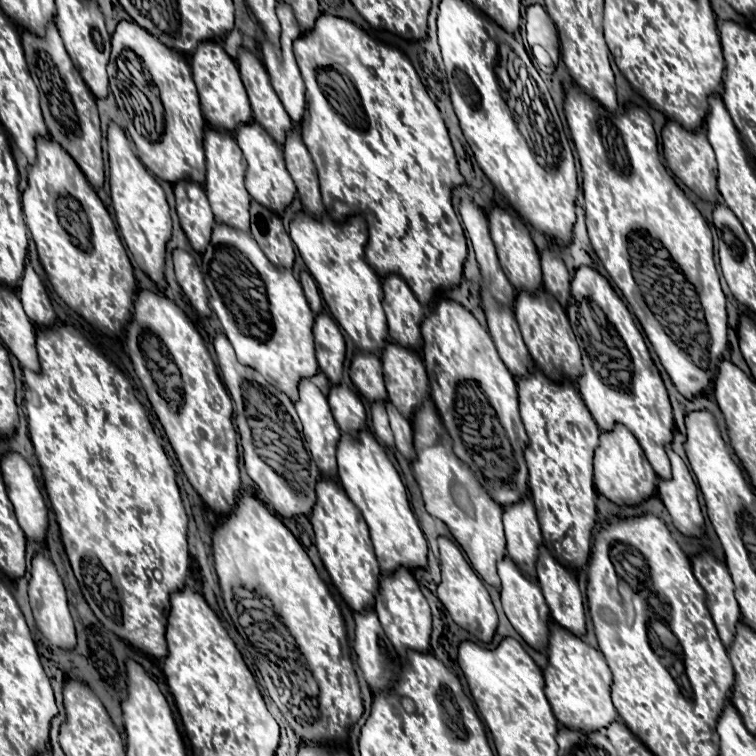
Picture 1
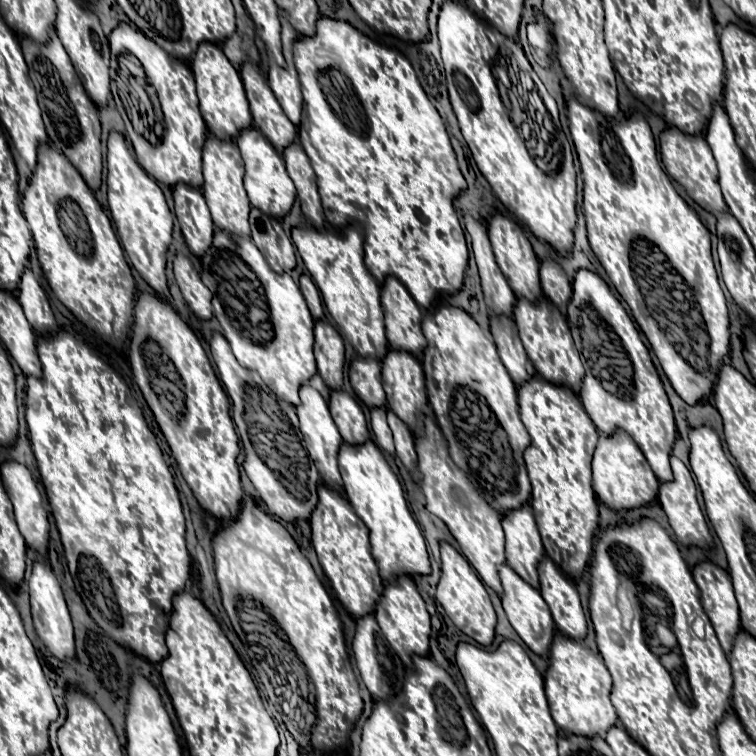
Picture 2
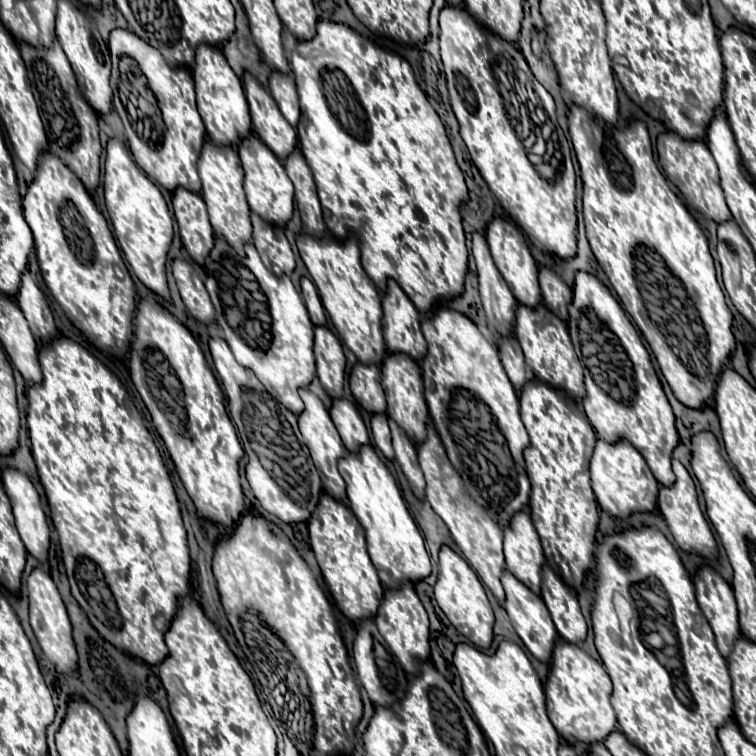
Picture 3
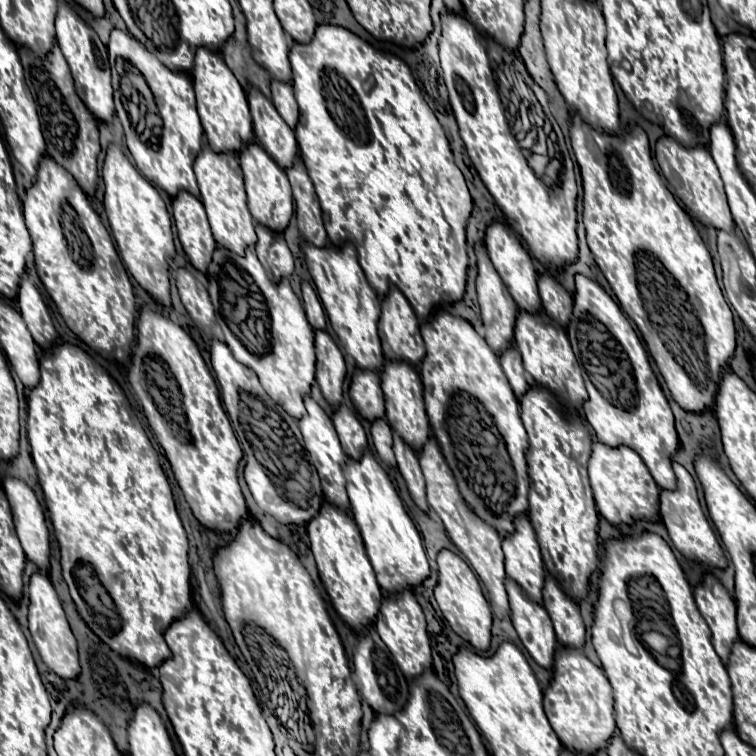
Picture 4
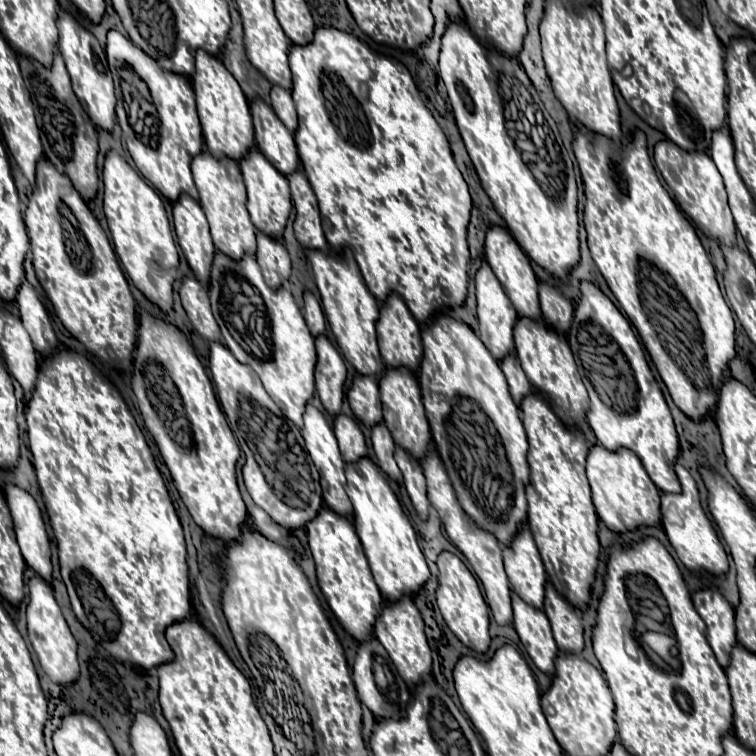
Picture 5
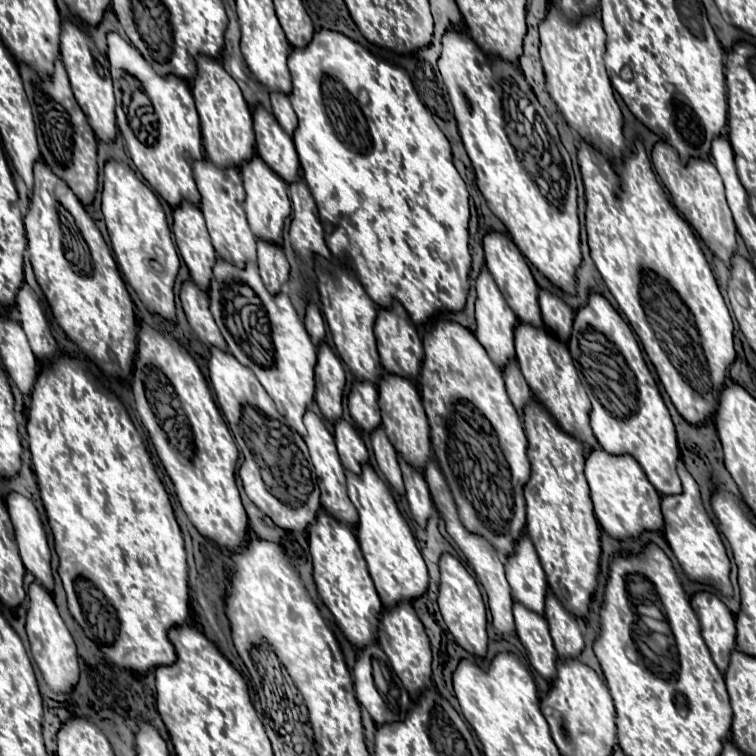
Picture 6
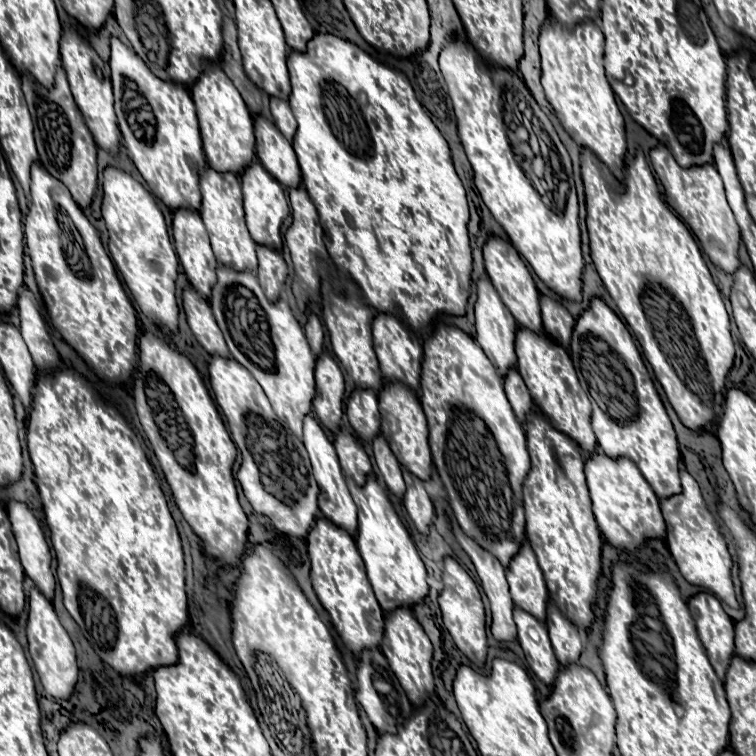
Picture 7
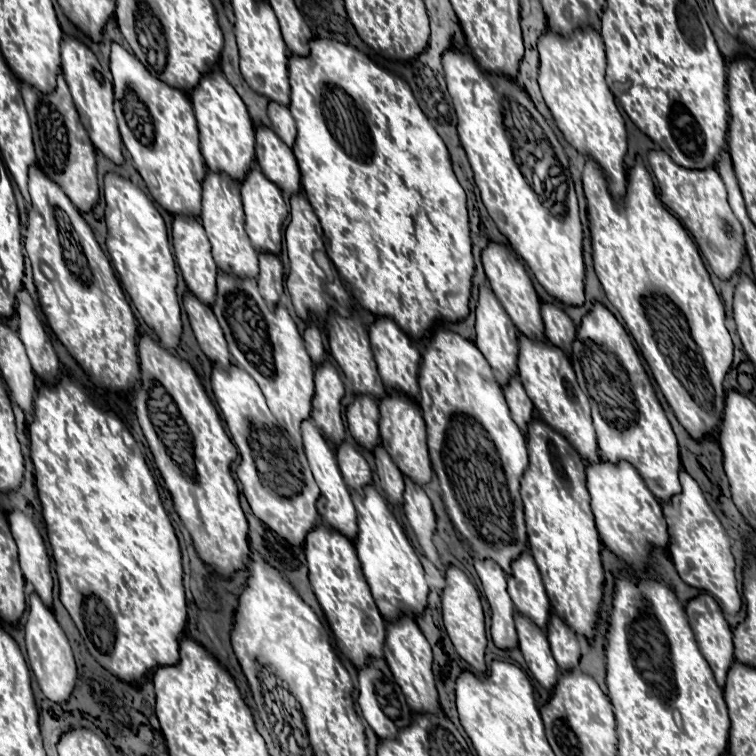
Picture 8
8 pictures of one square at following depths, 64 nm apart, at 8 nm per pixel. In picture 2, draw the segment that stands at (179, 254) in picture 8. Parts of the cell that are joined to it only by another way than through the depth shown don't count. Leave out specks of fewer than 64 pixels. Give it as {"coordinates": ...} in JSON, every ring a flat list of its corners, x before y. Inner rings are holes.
{"coordinates":[[176,184,174,208,176,208,176,218,180,222,188,248,192,250,192,254,204,256,204,252,212,244,214,222,208,212,202,190,188,184]]}

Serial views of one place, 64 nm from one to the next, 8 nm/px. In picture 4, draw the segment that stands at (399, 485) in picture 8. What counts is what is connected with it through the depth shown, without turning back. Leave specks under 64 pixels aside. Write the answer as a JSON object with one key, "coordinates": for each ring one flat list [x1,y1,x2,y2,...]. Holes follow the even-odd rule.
{"coordinates":[[378,418,372,422,372,440,374,448,384,464,390,464,390,468,396,468,394,452,392,452,392,428,386,424,386,418]]}

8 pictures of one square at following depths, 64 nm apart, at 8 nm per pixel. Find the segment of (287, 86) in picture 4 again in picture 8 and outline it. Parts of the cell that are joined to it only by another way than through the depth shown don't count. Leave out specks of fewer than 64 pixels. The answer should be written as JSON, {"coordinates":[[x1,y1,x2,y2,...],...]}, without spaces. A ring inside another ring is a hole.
{"coordinates":[[270,102,268,106,268,116,272,120,272,128,274,132,278,132,278,136,292,146,296,140,296,122,288,110,288,106,282,106,278,102]]}

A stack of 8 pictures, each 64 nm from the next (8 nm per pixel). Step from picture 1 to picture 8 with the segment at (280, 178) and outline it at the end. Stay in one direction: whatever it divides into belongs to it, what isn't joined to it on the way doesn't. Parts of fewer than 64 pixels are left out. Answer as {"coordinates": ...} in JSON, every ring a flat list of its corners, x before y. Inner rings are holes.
{"coordinates":[[254,166,244,182,242,182,242,202,244,202,244,212,246,212,246,232,258,252,274,252,278,254,282,248,282,222,288,216,286,202,282,198,280,188,270,182,258,166]]}

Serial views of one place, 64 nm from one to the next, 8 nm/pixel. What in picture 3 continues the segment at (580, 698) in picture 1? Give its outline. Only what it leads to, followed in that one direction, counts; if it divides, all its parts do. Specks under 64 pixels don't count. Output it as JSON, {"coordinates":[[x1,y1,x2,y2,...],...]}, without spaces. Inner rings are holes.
{"coordinates":[[558,640,546,678,546,706,554,728,566,742,602,742,616,728,616,714,610,704,612,682,602,662,588,656,576,644]]}

